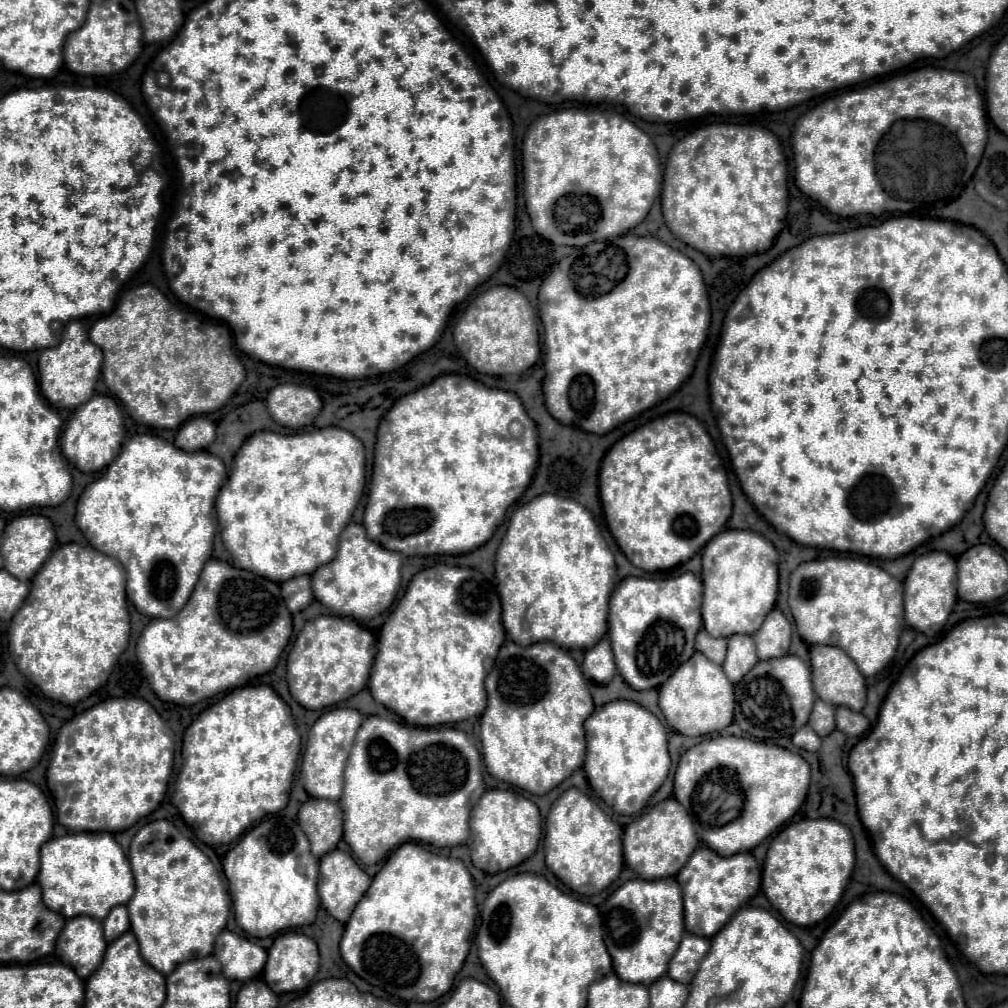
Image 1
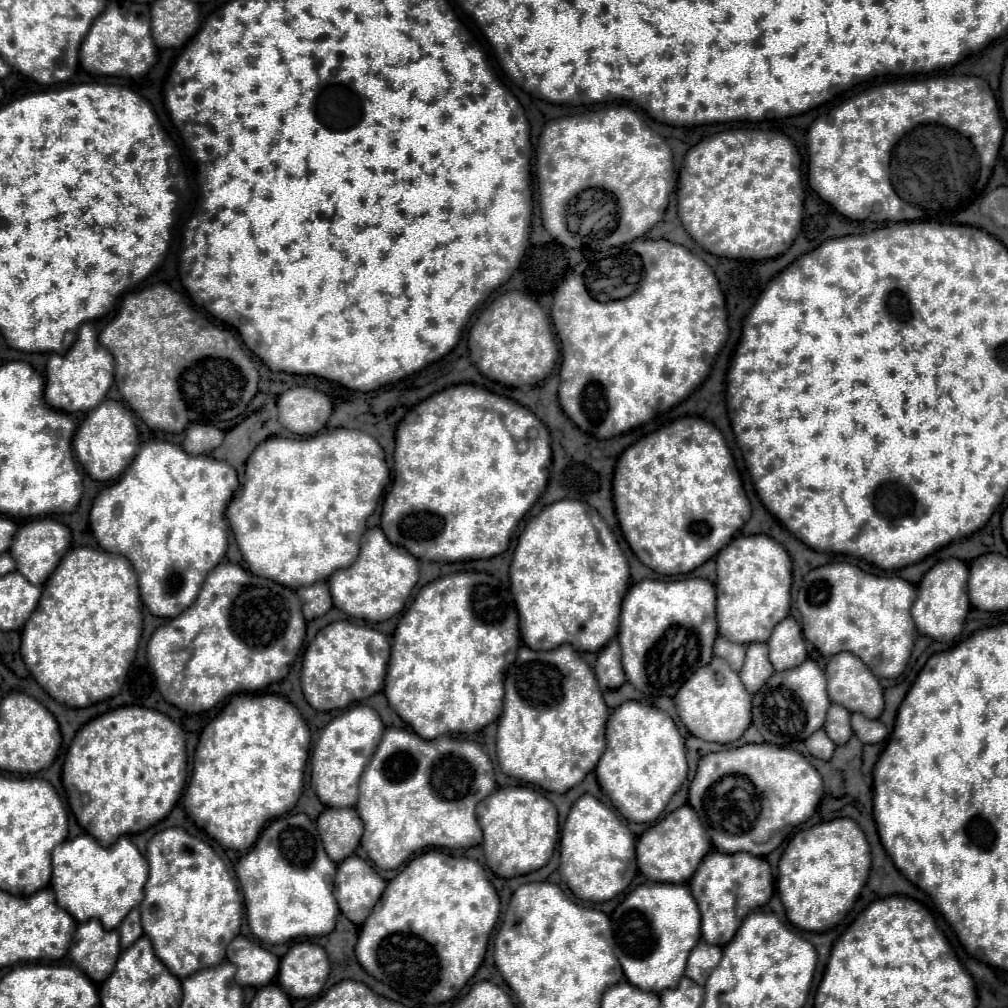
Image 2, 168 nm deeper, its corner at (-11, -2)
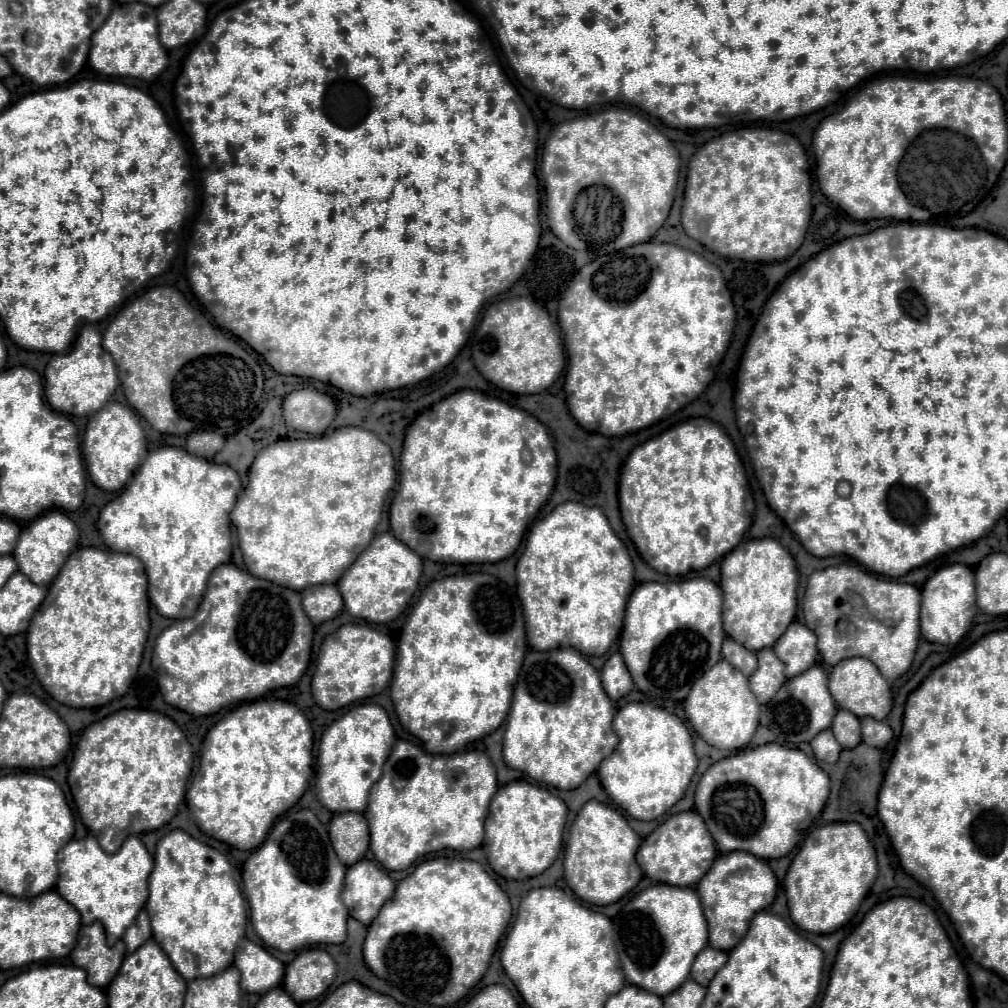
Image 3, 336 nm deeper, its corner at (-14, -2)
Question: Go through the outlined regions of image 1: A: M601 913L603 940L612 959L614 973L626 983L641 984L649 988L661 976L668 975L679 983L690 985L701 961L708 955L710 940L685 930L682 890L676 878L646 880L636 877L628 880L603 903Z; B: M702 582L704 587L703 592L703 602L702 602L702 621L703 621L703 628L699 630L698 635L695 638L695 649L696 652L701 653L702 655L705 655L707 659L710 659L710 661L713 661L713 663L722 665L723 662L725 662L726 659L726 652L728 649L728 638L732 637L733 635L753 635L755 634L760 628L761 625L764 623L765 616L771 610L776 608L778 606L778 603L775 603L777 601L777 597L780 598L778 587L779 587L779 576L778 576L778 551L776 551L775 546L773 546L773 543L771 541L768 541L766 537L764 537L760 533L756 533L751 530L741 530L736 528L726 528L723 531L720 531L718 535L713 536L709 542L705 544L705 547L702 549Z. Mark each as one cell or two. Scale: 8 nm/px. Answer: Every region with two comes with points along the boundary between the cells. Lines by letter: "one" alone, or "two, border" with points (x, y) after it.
A: two, border (685, 931), (681, 935), (676, 950), (668, 962), (666, 974)
B: two, border (703, 628), (713, 636), (727, 638)

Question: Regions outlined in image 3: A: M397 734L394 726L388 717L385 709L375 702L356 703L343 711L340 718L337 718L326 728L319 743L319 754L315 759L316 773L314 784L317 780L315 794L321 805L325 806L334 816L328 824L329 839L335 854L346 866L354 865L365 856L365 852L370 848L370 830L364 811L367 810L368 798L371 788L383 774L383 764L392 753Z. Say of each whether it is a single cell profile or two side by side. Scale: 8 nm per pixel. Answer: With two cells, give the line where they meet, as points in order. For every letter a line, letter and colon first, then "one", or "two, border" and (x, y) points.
A: two, border (363, 813), (346, 811), (334, 814)

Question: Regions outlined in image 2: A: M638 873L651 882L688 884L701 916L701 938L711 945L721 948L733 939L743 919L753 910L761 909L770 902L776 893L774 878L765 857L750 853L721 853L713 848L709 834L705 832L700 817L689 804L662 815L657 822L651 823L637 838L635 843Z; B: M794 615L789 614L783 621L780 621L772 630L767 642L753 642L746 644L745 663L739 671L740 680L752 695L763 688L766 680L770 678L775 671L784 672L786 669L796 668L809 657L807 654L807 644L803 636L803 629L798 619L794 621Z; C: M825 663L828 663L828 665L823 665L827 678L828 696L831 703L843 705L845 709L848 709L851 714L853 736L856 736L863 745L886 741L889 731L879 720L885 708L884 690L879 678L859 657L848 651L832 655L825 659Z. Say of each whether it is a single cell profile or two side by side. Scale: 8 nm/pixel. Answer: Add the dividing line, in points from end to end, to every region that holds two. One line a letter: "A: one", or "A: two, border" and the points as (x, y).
A: two, border (713, 849), (697, 864), (688, 883)
B: two, border (767, 642), (768, 659), (775, 670)
C: two, border (850, 713), (857, 711), (869, 718), (878, 719)

